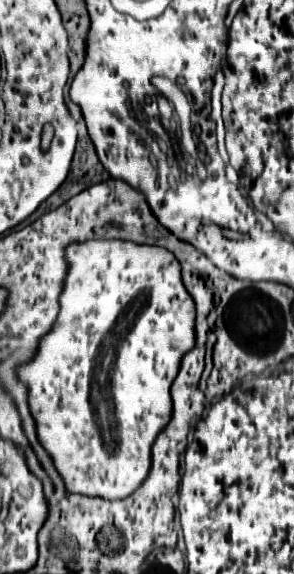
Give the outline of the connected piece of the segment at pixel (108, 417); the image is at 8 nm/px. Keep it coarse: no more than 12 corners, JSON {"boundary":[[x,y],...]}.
{"boundary":[[68,247],[18,369],[70,493],[148,477],[194,347],[170,251]]}

